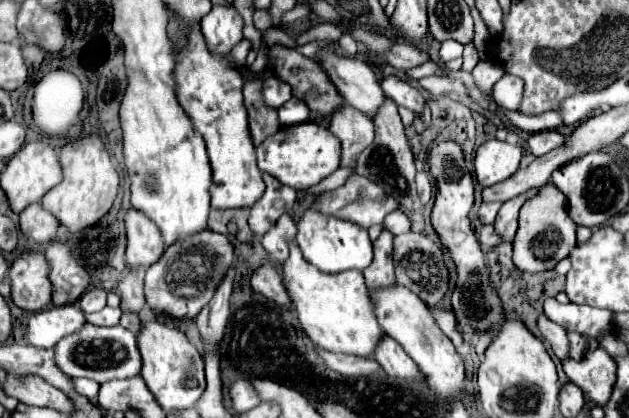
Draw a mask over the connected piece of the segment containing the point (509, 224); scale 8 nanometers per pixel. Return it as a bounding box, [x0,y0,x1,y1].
[494,188,538,242]

